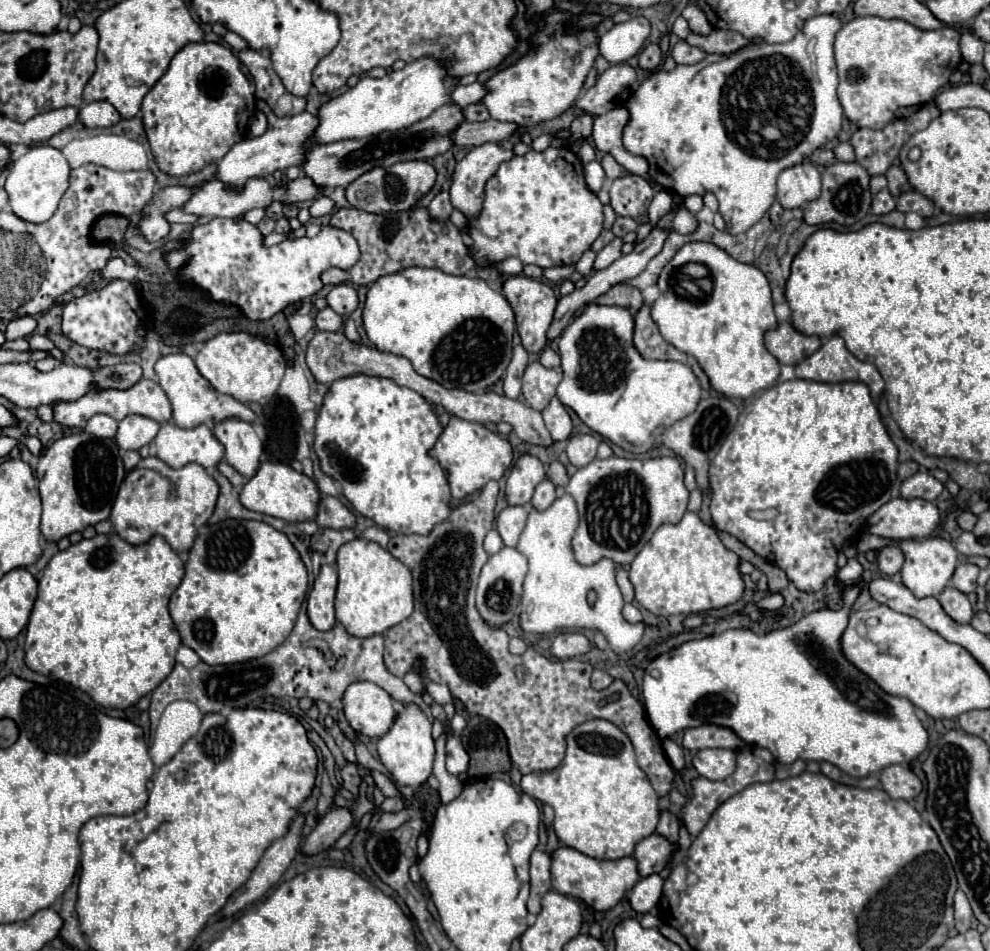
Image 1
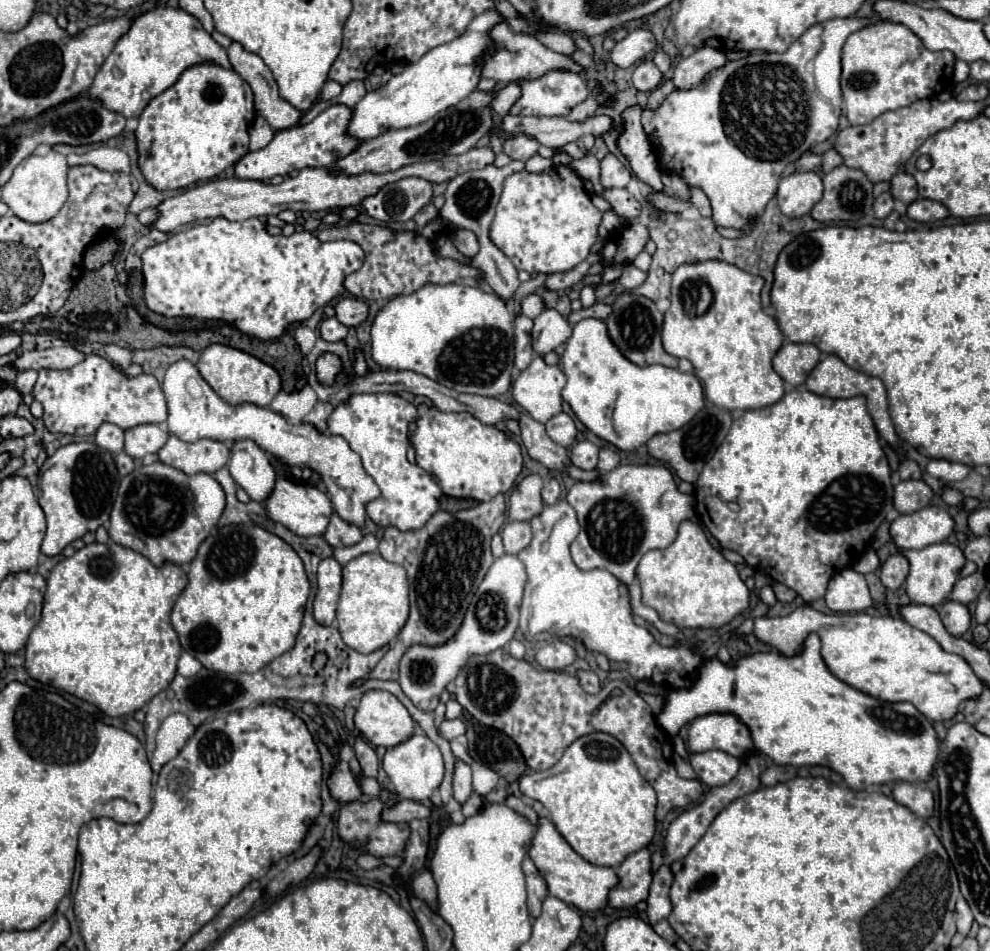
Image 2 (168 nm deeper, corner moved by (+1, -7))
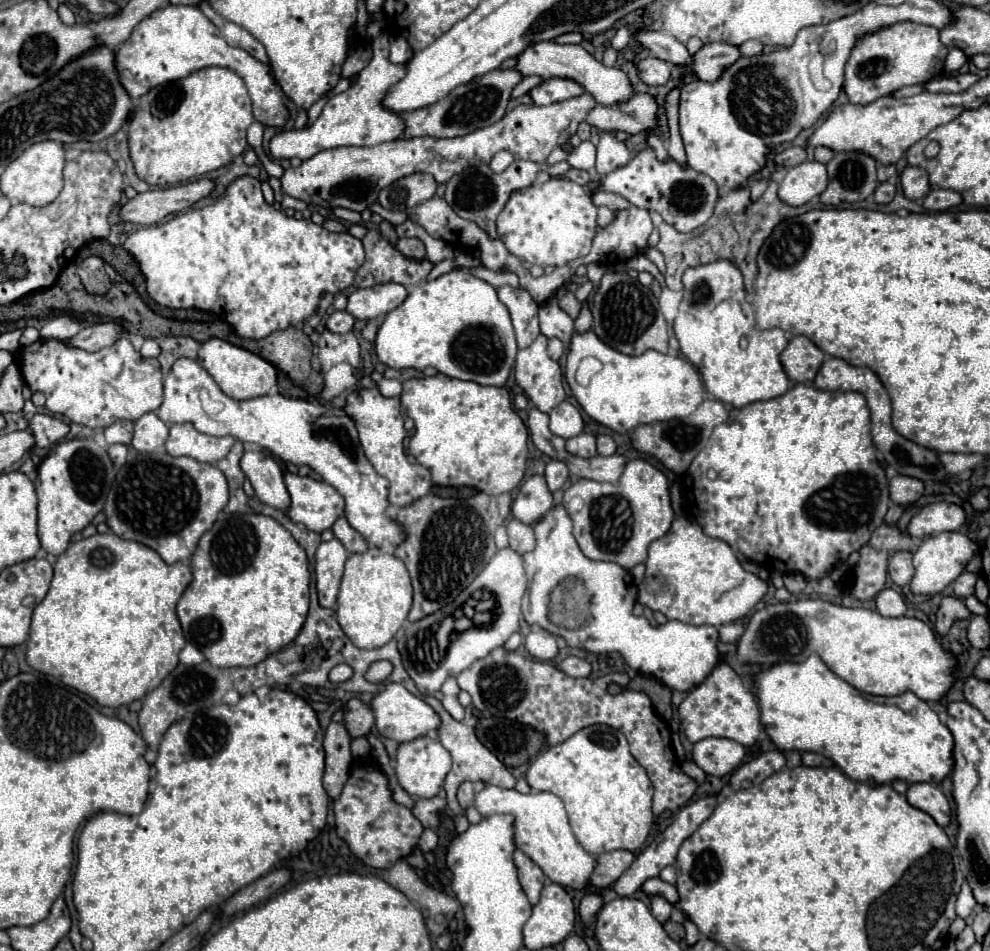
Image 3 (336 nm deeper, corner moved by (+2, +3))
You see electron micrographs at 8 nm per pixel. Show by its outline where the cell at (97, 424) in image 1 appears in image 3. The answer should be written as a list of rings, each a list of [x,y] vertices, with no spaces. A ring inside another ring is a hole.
[[[122,419],[122,421],[112,423],[110,427],[104,429],[104,439],[106,439],[108,445],[112,445],[112,443],[128,445],[130,439],[132,439],[132,421]]]

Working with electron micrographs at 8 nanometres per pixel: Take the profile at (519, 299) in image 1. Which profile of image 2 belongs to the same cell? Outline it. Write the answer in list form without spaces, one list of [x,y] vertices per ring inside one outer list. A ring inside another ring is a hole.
[[[545,309],[539,317],[535,317],[535,327],[531,333],[535,353],[545,355],[557,349],[569,339],[571,331],[573,329],[565,317],[561,317],[555,309]]]

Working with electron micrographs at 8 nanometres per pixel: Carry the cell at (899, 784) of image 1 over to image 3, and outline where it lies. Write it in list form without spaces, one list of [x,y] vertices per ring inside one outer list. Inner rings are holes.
[[[912,783],[906,791],[906,799],[912,807],[928,813],[940,827],[950,821],[950,805],[944,793],[934,783]]]

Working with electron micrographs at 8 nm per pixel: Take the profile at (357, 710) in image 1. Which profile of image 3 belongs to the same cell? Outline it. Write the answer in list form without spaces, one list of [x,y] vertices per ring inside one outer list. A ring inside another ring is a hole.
[[[386,683],[384,689],[380,693],[376,693],[368,705],[374,711],[378,733],[382,737],[394,739],[398,743],[412,741],[420,735],[426,735],[428,731],[436,731],[436,727],[440,723],[440,719],[436,717],[434,709],[430,705],[426,705],[420,697],[412,695],[410,691],[404,689],[404,685],[398,685],[398,683]]]

